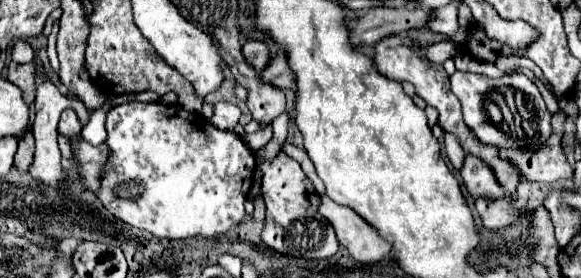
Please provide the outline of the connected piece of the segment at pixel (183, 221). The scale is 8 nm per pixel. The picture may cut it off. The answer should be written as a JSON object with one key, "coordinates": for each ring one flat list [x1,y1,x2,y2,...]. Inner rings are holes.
{"coordinates":[[127,102,115,106,107,114,105,130,107,138,103,144,109,148,109,158,103,168,101,188,95,194,105,208,125,224,167,240,187,240,195,236,213,240,231,232,245,218,243,204,253,186,257,162,255,154,235,132,223,132,209,124,207,136,201,114,189,114,185,108,179,108,179,104,163,102]]}

